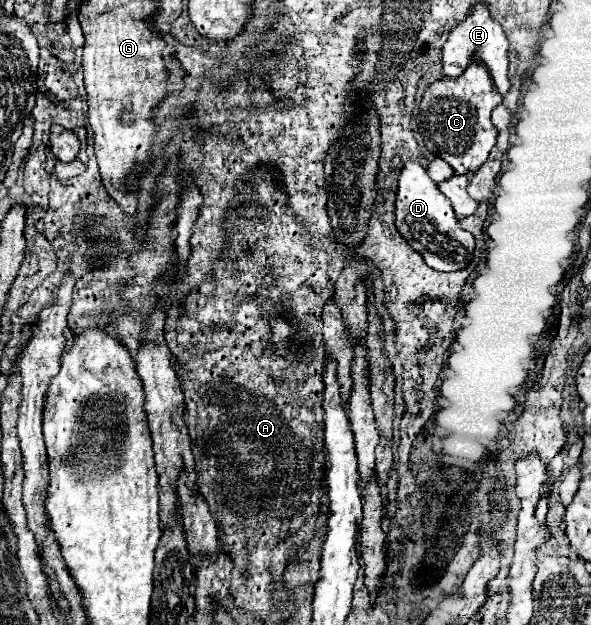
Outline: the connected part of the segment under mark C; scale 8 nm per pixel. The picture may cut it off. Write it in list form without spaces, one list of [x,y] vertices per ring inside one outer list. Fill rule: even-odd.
[[[478,58],[466,66],[460,78],[440,78],[430,84],[420,100],[418,112],[418,132],[424,136],[428,152],[446,160],[456,174],[476,172],[488,158],[492,146],[496,144],[496,128],[490,122],[490,112],[502,102],[488,68],[480,64]]]

